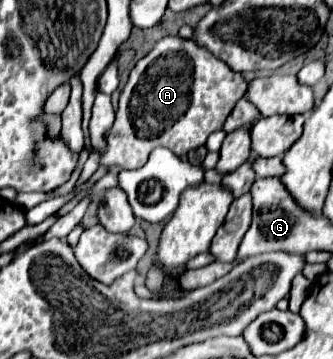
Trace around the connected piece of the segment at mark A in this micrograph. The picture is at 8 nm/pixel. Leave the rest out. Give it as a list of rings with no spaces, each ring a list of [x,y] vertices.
[[[165,37],[143,59],[135,63],[127,85],[119,95],[115,123],[105,133],[105,149],[93,149],[83,165],[77,185],[85,183],[97,167],[139,169],[147,163],[155,147],[167,147],[177,157],[205,145],[213,131],[219,131],[233,111],[237,99],[247,91],[243,75],[231,71],[223,61],[217,61],[207,49],[201,49],[193,39]]]

